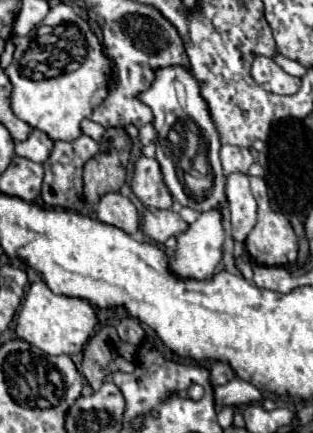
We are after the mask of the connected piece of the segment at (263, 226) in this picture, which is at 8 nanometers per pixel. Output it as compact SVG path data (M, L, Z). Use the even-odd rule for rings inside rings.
M251 177L249 181L251 181L251 191L257 199L257 205L259 205L257 225L253 227L253 231L249 233L249 237L245 241L245 249L251 257L251 261L257 263L257 265L291 265L291 263L295 263L295 259L297 259L297 237L293 233L289 219L281 211L271 209L266 181L259 179L259 177Z

